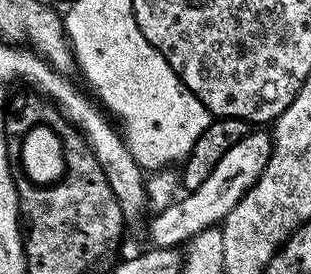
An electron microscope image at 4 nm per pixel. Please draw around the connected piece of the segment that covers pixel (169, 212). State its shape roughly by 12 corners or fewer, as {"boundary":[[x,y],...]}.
{"boundary":[[268,131],[231,146],[199,188],[153,216],[156,248],[220,225],[256,184]]}

